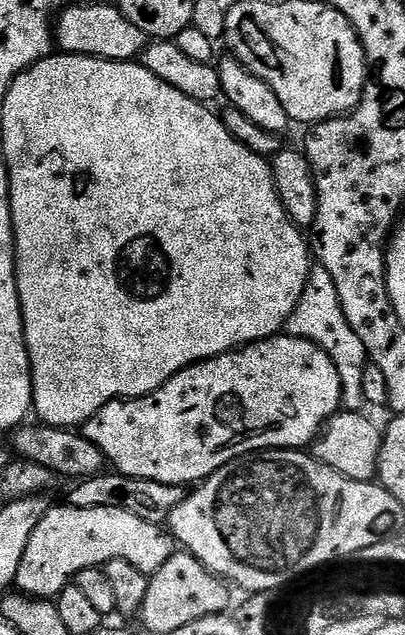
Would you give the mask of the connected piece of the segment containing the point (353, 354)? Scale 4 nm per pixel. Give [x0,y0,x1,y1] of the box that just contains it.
[284,265,367,411]

